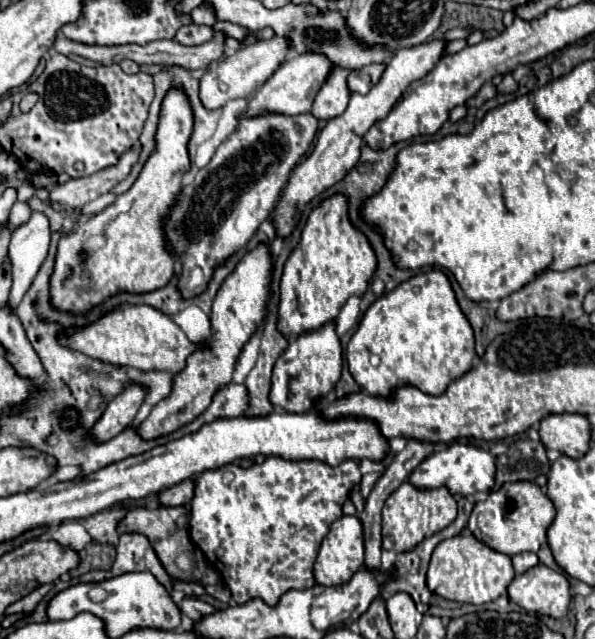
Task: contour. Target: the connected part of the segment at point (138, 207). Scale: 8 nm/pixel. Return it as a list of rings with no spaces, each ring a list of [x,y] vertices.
[[[172,89],[162,105],[156,151],[148,157],[138,181],[104,211],[78,223],[70,235],[60,237],[54,273],[50,275],[50,303],[54,309],[86,315],[118,293],[152,293],[170,283],[176,257],[166,253],[162,221],[180,193],[182,175],[190,169],[186,147],[190,129],[192,113],[186,95]]]

